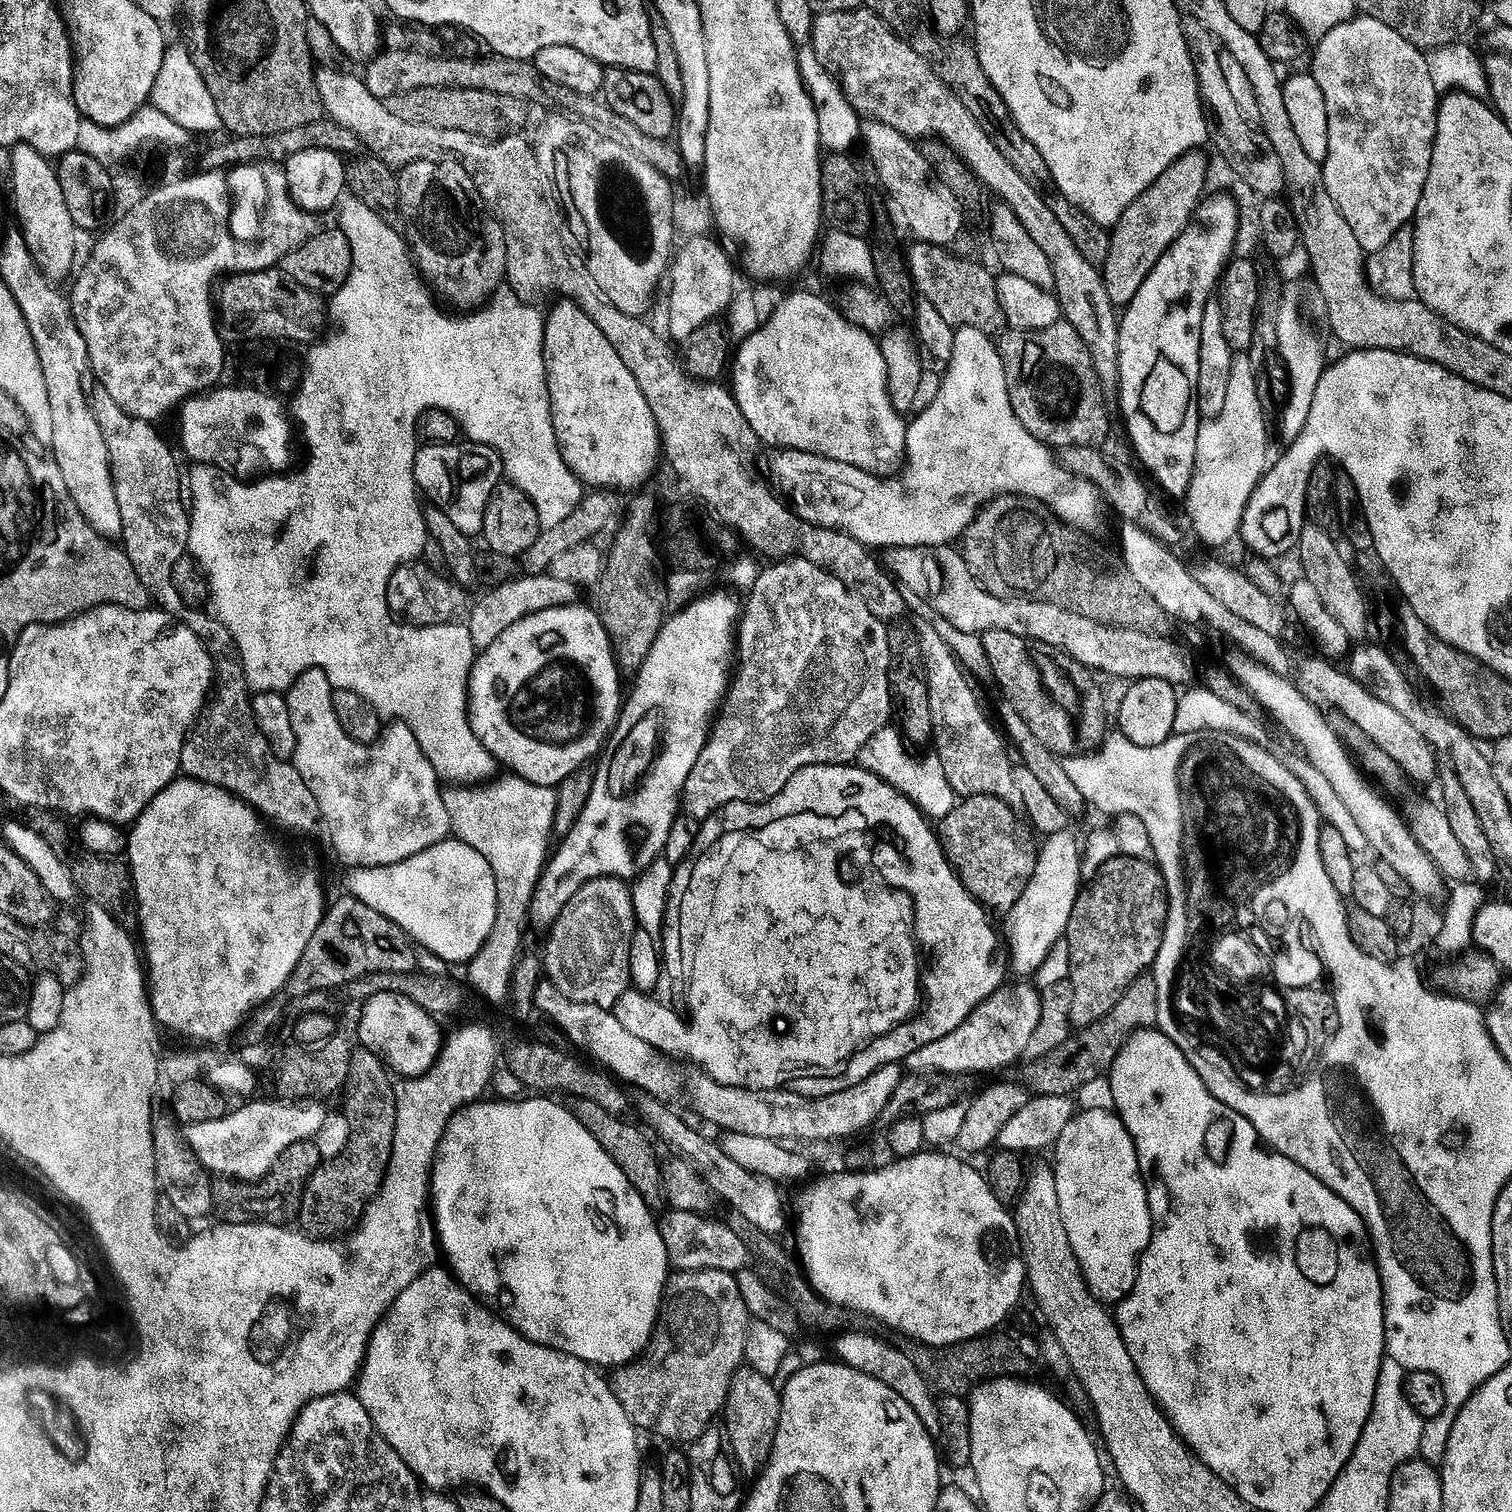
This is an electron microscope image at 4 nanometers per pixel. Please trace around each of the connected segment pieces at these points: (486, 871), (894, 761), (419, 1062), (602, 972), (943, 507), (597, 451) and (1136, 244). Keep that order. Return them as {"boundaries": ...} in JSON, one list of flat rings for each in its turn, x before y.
{"boundaries":[[[449,838,386,868,354,868,347,873,347,891,354,899,401,927,409,941,448,964,467,965,483,950,498,918,498,886,490,862,459,838]],[[888,724,874,733,866,747,859,751,856,759,857,767,874,773,880,780,886,781,894,789,898,789,913,805,924,813,927,819,942,821,958,803,958,797,946,778,946,770,937,753,926,752,922,757,914,756,908,751,902,731,895,725]],[[382,993,363,1001,364,1013,360,1016,360,1038,359,1043,374,1052,382,1059,385,1065,395,1075,403,1078,415,1078,424,1076,436,1064,440,1056,441,1048,445,1042,445,1033,440,1033,437,1017,432,1016,422,1006,415,1004,408,997,399,996,396,993]],[[619,877,587,883,553,921,552,934,544,948,545,977,572,1004,613,1011,618,1000,633,987,632,938,638,927,633,891]],[[963,326,957,327,955,333,954,356,952,363,947,365,946,372,948,372,948,377,945,378,944,385,940,388,940,393,933,398,932,405,913,424,911,421,907,425,908,446,906,449,906,463,903,465,902,470,908,474,908,488,912,488,912,492,908,492,908,504,912,504,912,512,908,512,908,516,904,516,904,524,908,524,908,528,896,528,896,536,900,536,900,532,904,532,904,548,943,548,951,545,953,542,961,539,984,503,994,499,995,496,1012,493,1014,495,1030,495,1032,498,1041,500,1043,496,1052,492,1052,496,1056,498,1058,492,1062,492,1062,490,1066,492,1068,488,1072,488,1070,484,1072,484,1072,480,1075,478,1074,474,1068,473,1061,466,1059,461,1053,456,1051,449,1042,442,1036,441,1028,432,1023,421,1017,418,1014,397,1007,392,1006,370,1003,368,1003,360,1000,357,993,337,989,333,977,328,966,328]],[[561,299,552,308,552,313,547,313,544,321,544,365,548,375,548,397,552,399,553,426,556,431,557,442,560,444,561,454,573,474,580,478,589,489,610,489,625,490,624,488,639,489,647,485,647,480,651,478,652,471,656,468,656,463,662,460,661,438,659,428,656,425,654,414,651,413,650,406,647,405,646,398,643,397,642,390,639,389,638,382,635,381,634,374,626,368,626,365,618,356,617,350,606,340,606,335,602,330,590,320,586,313,576,304,575,300]],[[1193,150,1170,170,1162,173,1132,205,1120,215,1111,229,1112,249,1109,261,1102,270,1102,279,1113,305,1127,306,1136,297,1142,282,1179,236,1183,236,1193,223,1208,184,1208,160,1205,153]]]}

